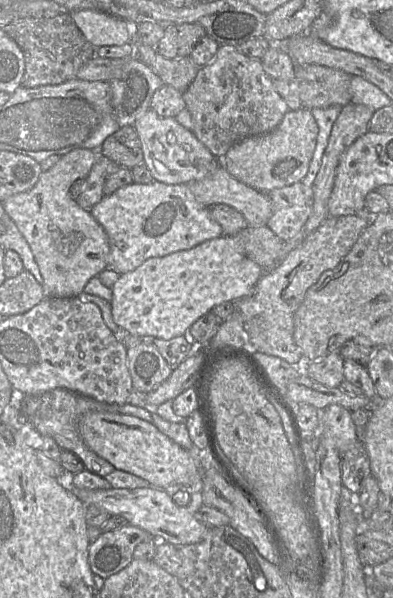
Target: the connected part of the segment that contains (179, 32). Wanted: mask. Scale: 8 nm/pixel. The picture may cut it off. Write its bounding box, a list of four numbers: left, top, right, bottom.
[155,23,206,58]

